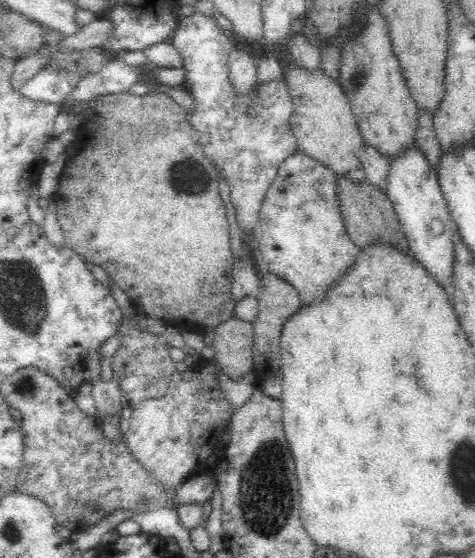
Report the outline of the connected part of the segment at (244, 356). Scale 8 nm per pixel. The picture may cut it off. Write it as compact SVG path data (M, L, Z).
M236 315L227 317L217 325L213 332L213 359L220 364L224 374L231 380L239 380L241 376L253 369L253 325L251 322L239 320Z

